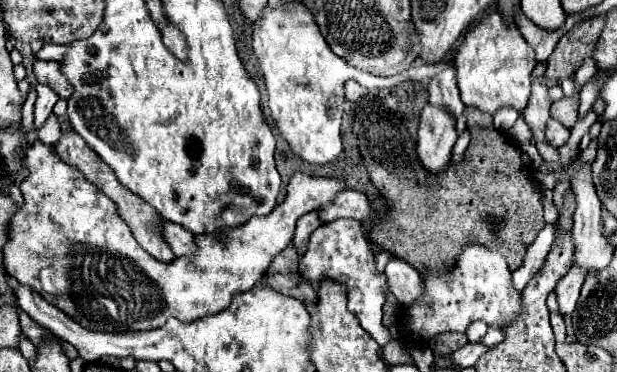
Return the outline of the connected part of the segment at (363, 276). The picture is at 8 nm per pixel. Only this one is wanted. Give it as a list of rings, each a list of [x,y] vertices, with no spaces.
[[[334,220],[328,224],[318,226],[308,242],[308,250],[304,256],[300,256],[300,272],[310,282],[318,282],[322,278],[332,278],[336,282],[346,284],[348,290],[348,310],[360,320],[362,328],[380,344],[386,346],[392,342],[392,336],[388,328],[382,324],[382,306],[386,300],[386,278],[384,274],[376,272],[374,252],[370,250],[362,226],[358,220]]]

